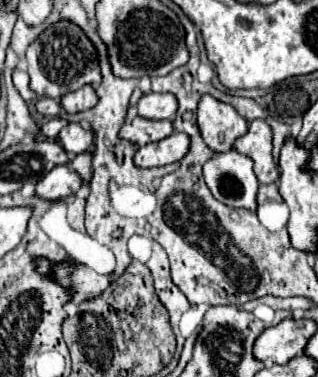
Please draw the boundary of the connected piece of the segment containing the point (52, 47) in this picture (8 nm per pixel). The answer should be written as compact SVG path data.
M60 20L50 28L46 28L38 36L38 40L34 40L34 44L28 46L26 62L30 74L30 90L36 96L60 100L64 94L78 90L84 84L92 86L100 84L100 66L94 44L86 38L86 34L78 26L66 20Z

